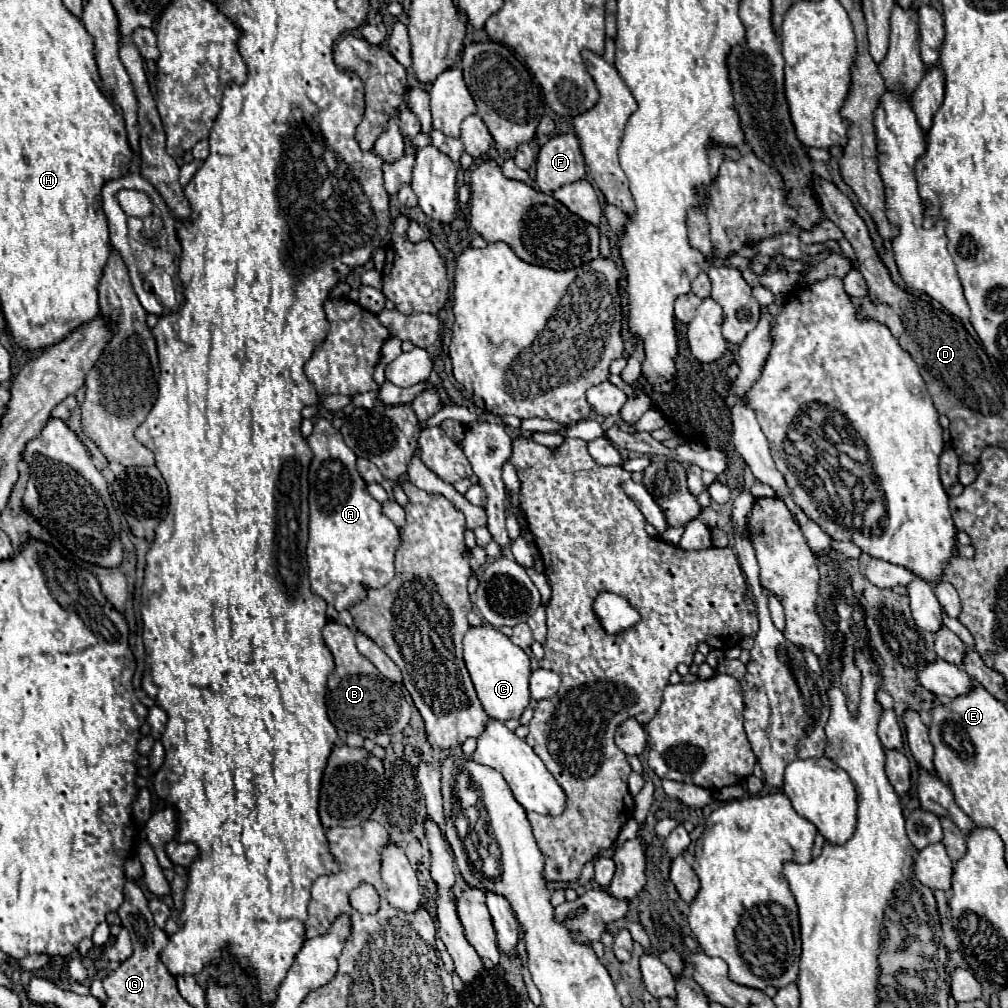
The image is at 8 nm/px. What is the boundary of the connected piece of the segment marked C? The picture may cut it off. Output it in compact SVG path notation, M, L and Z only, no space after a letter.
M481 624L481 626L471 626L465 632L463 658L487 716L501 722L509 718L519 718L527 708L527 704L531 702L529 656L519 646L515 646L501 630L493 628L491 624Z

